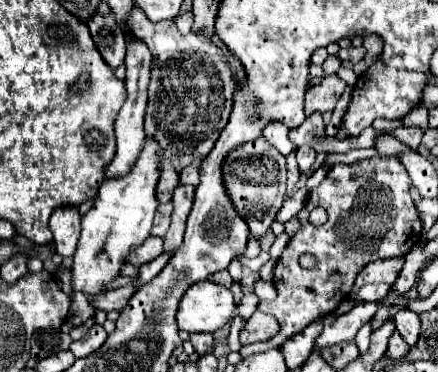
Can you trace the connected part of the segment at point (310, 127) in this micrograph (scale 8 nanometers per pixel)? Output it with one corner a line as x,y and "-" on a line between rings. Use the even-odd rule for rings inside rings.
310,114
300,126
290,130
290,140
296,146
312,146
316,152
348,152
352,148
372,148
376,134
380,132
370,126
360,136
328,136
324,130
322,114

